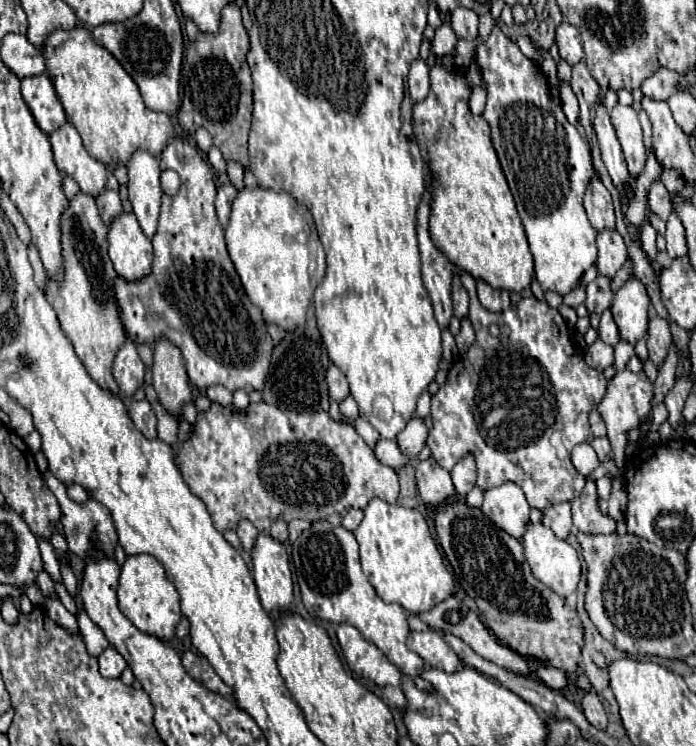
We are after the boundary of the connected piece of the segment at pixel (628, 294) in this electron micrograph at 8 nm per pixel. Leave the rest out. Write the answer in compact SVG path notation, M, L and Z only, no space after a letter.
M629 277L615 293L611 313L619 327L621 339L637 343L647 333L647 307L649 295L637 277Z

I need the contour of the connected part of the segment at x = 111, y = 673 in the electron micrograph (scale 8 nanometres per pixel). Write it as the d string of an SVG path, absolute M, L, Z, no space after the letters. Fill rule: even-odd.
M107 647L99 655L99 671L103 677L121 677L125 667L127 667L127 661L113 647Z

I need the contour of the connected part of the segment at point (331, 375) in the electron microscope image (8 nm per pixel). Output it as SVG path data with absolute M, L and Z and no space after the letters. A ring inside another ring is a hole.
M333 363L329 365L325 379L327 379L327 385L329 385L329 395L331 395L331 399L341 401L341 399L345 399L345 397L349 395L347 377L345 377L345 373L343 373L337 365L333 365Z

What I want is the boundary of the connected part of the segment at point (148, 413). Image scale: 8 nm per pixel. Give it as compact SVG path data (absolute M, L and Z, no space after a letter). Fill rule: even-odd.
M131 401L129 403L129 417L133 421L133 425L151 439L157 439L157 419L153 415L153 409L149 405L149 401Z

